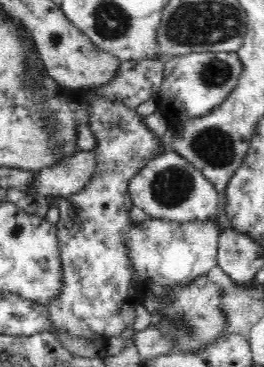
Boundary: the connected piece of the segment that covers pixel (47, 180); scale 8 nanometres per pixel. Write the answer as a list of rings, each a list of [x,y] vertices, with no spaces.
[[[80,151],[73,157],[44,167],[35,174],[30,193],[39,193],[45,197],[67,198],[89,183],[96,172],[95,151]]]

